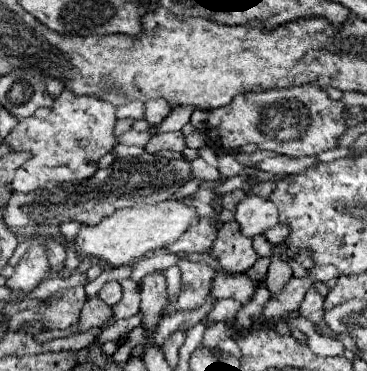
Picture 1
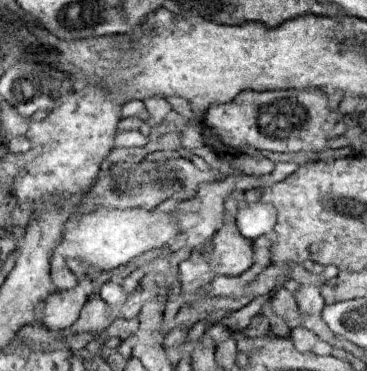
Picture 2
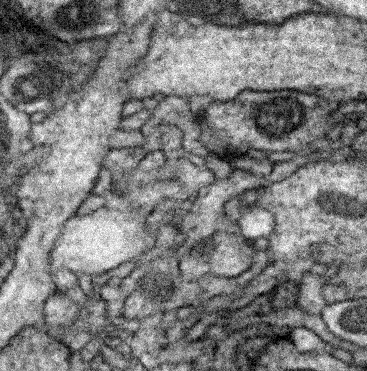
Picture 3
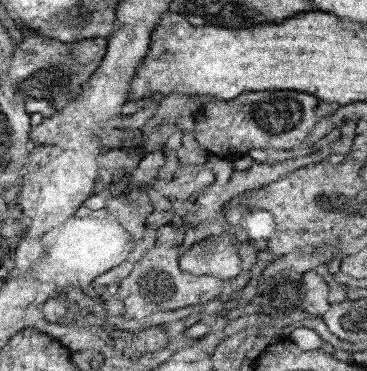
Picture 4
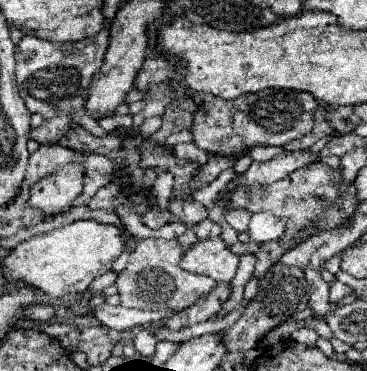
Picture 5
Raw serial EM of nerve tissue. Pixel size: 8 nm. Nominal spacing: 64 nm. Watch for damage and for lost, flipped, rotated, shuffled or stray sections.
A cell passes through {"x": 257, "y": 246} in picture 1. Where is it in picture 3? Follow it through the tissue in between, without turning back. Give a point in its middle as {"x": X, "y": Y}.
{"x": 259, "y": 262}

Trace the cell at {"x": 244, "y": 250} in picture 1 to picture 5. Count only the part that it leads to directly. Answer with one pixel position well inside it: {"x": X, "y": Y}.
{"x": 211, "y": 257}

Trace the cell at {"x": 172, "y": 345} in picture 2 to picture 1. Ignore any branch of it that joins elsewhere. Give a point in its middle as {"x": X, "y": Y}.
{"x": 171, "y": 348}

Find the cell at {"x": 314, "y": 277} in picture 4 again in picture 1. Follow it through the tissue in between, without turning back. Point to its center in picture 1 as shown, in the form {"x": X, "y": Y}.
{"x": 312, "y": 308}

